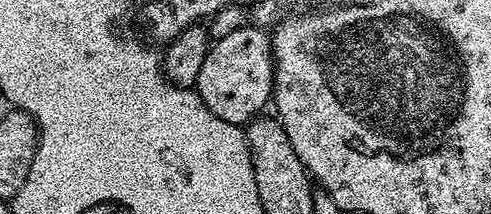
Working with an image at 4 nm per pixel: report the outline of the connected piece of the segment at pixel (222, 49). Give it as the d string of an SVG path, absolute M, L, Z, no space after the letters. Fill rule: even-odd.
M251 25L239 26L229 36L210 43L205 64L193 87L203 106L225 124L246 127L256 116L268 109L275 88L275 54L271 50L271 35Z

